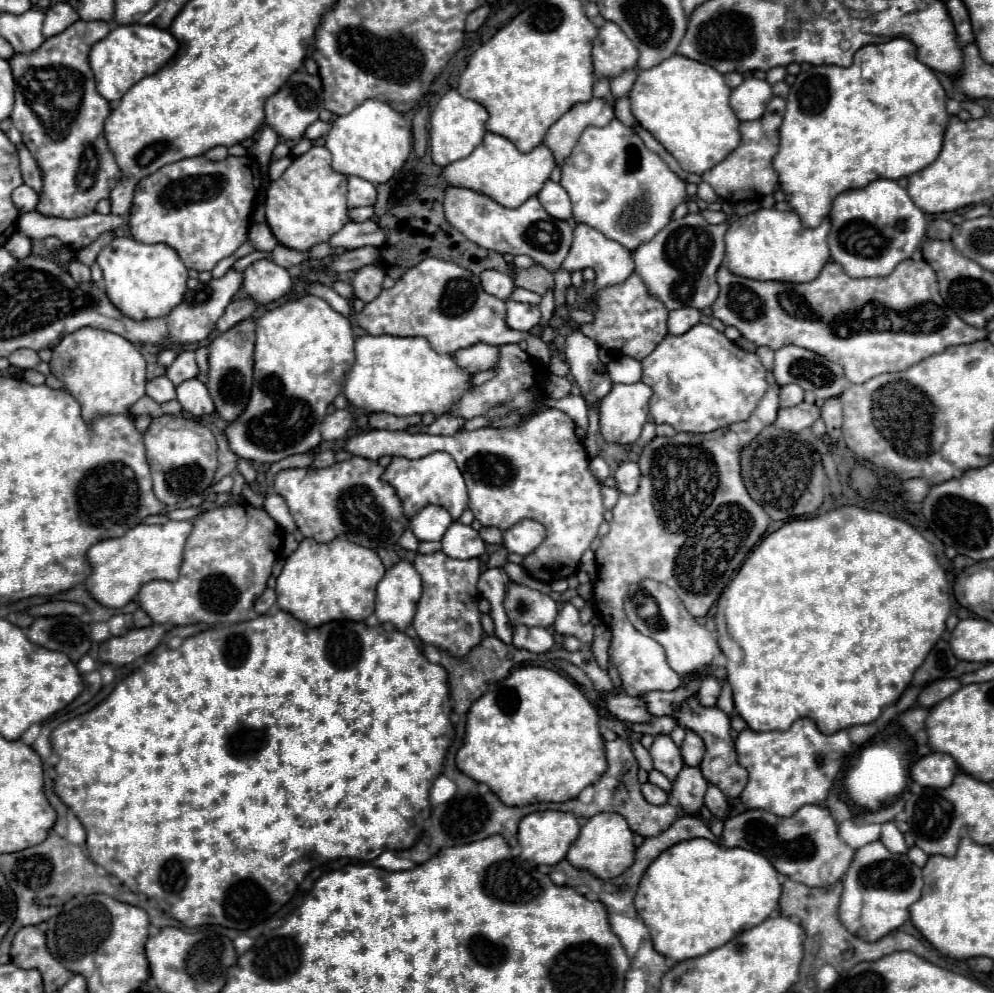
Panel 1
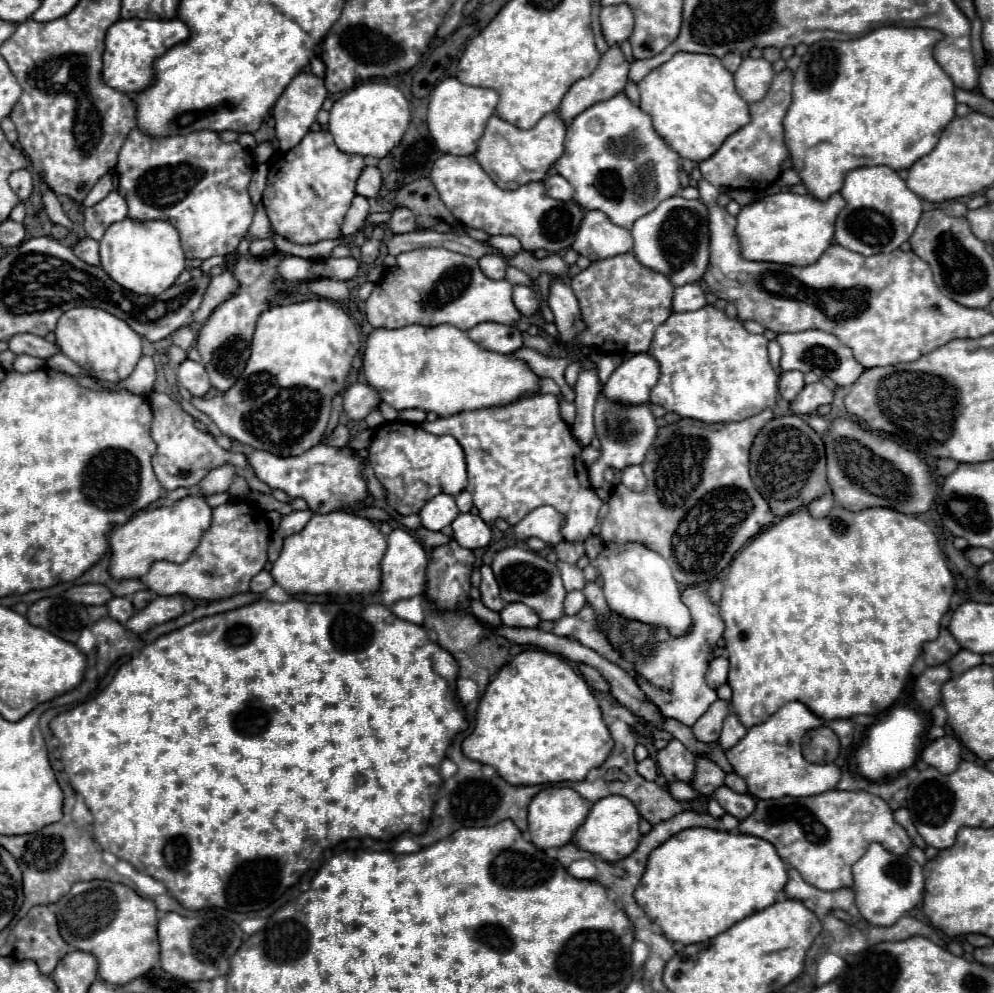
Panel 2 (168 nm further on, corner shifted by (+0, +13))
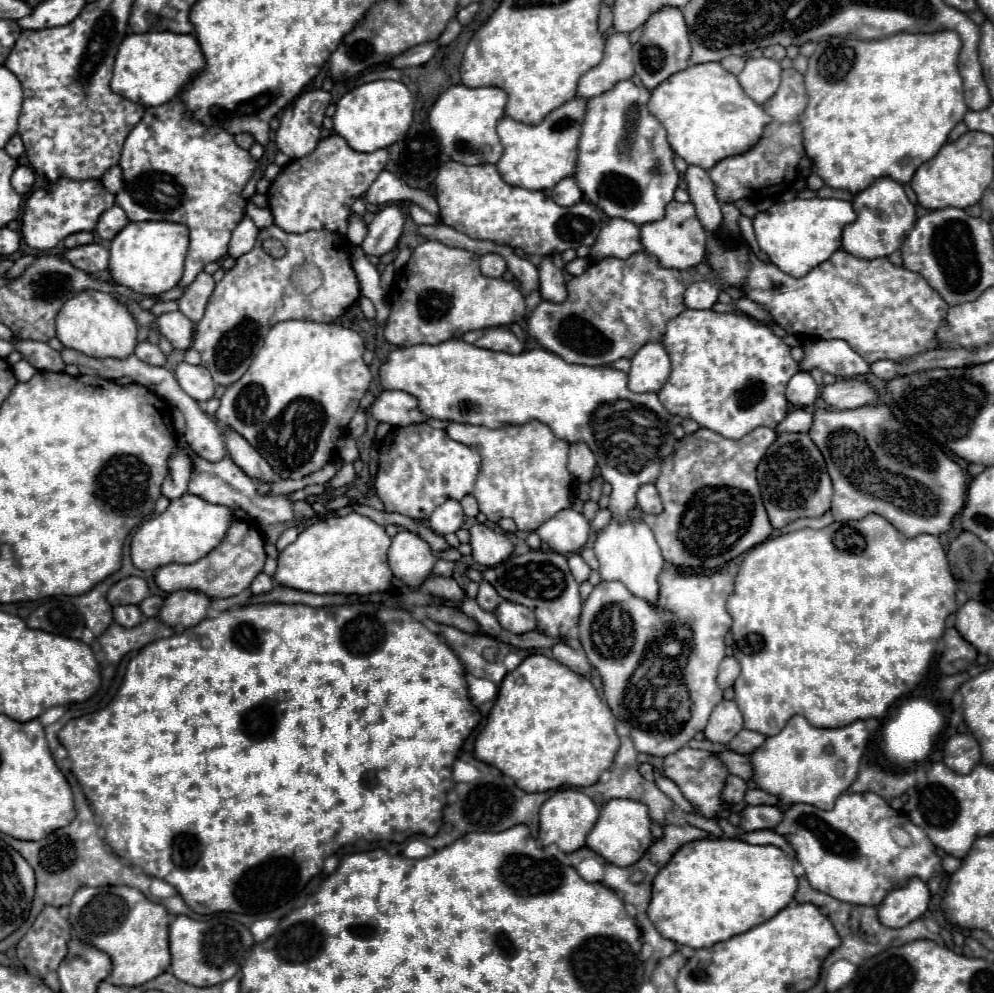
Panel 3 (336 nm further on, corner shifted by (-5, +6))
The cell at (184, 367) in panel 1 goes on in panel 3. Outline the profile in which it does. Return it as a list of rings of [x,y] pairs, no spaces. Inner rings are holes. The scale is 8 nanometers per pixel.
[[[168,312],[158,318],[158,328],[176,350],[188,350],[194,340],[194,322],[182,312]]]

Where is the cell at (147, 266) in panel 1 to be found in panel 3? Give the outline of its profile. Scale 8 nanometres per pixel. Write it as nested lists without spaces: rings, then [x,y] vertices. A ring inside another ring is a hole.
[[[130,222],[110,242],[110,274],[114,282],[136,294],[152,296],[174,288],[184,274],[184,256],[188,250],[188,230],[174,222]]]

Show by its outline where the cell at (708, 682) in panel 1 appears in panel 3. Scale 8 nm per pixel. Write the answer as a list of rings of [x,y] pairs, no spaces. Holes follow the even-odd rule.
[[[726,656],[726,658],[722,660],[722,664],[720,664],[718,686],[720,686],[722,690],[730,688],[730,686],[734,684],[734,680],[738,678],[738,674],[740,674],[740,666],[738,666],[738,662],[736,662],[732,656]]]

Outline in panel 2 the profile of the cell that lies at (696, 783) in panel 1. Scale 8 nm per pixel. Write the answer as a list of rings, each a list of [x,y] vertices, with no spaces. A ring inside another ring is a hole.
[[[699,757],[697,759],[697,769],[695,769],[695,779],[693,779],[691,787],[697,789],[703,795],[711,795],[723,783],[725,783],[725,771],[717,763],[713,763],[705,757]]]

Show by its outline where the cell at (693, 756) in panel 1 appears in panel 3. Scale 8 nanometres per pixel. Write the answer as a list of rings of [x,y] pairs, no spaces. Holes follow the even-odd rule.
[[[722,700],[712,712],[708,726],[704,728],[704,736],[710,742],[728,744],[740,730],[742,730],[742,714],[740,714],[736,702]]]

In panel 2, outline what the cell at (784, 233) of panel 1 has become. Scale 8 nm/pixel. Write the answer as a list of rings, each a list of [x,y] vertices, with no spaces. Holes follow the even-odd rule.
[[[783,191],[767,195],[762,200],[756,200],[751,205],[745,205],[737,215],[737,237],[741,241],[741,253],[749,261],[771,261],[783,265],[813,265],[823,251],[833,241],[833,227],[837,213],[845,207],[845,199],[841,193],[833,193],[827,199],[815,199],[811,195],[797,195],[791,191]]]

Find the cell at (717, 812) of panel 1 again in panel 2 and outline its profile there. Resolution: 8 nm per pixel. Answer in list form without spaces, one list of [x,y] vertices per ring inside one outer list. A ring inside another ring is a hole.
[[[719,787],[713,797],[719,801],[719,805],[721,805],[729,815],[737,817],[739,821],[745,819],[745,817],[749,817],[749,813],[753,813],[753,809],[755,809],[755,805],[757,805],[755,797],[751,797],[749,793],[741,795],[741,793],[731,791],[729,787]]]

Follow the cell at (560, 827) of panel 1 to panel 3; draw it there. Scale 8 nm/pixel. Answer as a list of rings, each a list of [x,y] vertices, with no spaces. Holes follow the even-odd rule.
[[[558,790],[540,808],[540,840],[544,846],[556,844],[562,852],[574,852],[586,844],[586,834],[598,820],[598,806],[580,790]]]

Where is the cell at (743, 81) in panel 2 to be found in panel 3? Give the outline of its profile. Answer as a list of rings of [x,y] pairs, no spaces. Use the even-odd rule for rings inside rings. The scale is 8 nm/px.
[[[750,58],[746,60],[744,70],[738,74],[742,90],[756,102],[764,104],[770,96],[776,94],[780,86],[780,64],[770,58]]]

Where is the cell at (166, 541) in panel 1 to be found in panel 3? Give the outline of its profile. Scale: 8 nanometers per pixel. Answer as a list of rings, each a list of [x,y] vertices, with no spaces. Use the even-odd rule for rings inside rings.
[[[186,494],[178,500],[172,500],[170,506],[166,508],[166,512],[146,520],[132,536],[130,542],[130,558],[132,564],[138,570],[144,572],[152,572],[160,566],[166,564],[192,564],[196,560],[200,560],[202,556],[206,556],[210,550],[214,550],[228,526],[230,526],[232,514],[226,506],[218,506],[218,504],[210,504],[206,500],[202,500],[200,496],[194,494]]]

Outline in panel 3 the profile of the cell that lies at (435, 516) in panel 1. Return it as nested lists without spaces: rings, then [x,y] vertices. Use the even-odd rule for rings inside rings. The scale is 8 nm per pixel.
[[[446,500],[442,506],[438,506],[432,512],[432,516],[428,518],[428,524],[440,536],[444,536],[448,532],[456,532],[458,528],[462,528],[462,524],[464,524],[464,512],[462,512],[460,502]]]

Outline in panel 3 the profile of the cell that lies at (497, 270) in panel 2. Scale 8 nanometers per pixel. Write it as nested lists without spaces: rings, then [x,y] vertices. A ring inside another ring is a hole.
[[[486,254],[480,258],[480,272],[490,278],[502,278],[506,272],[506,262],[498,254]]]

